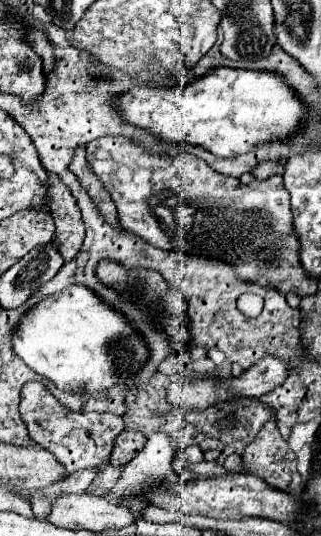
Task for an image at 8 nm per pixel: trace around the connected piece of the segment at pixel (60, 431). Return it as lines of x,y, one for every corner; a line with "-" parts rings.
29,381
23,385
21,389
21,403
19,403
19,413
23,423
27,425
29,437
43,449
47,449
51,455
55,455
55,459
59,463
63,463
67,475
73,475
79,469
91,469
95,467
97,471
103,471
109,463
109,455
113,451
113,441
115,437
125,429
123,425
123,417
115,415
115,413
75,413
67,407
63,407
49,391
43,383
39,381

